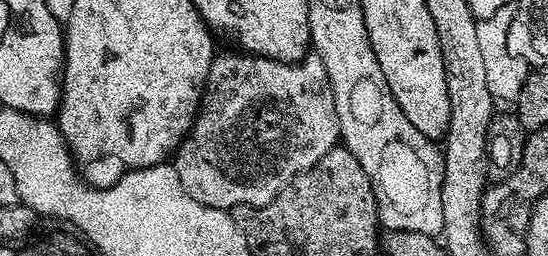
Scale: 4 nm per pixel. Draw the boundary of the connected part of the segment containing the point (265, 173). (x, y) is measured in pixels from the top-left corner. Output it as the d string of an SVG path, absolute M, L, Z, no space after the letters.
M216 53L209 68L207 87L203 90L203 100L199 104L199 113L195 116L195 123L192 124L191 130L173 155L173 165L181 180L181 188L185 188L185 192L189 196L193 196L193 200L197 200L209 208L228 212L234 206L264 206L269 204L295 177L301 172L313 168L313 164L317 164L317 160L321 160L321 156L325 156L325 152L329 152L341 142L337 104L333 100L333 88L329 84L329 72L325 72L325 64L319 59L318 54L308 53L297 62L278 62L272 58L260 58L258 54L238 53Z

